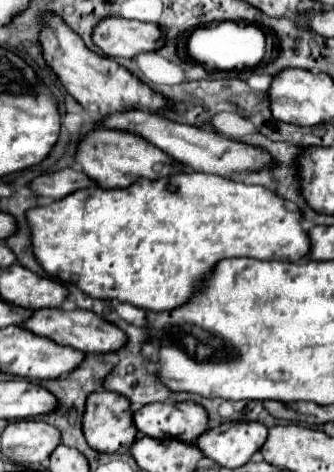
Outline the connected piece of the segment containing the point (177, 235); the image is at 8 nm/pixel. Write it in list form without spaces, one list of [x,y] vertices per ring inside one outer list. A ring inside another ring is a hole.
[[[198,171],[182,173],[182,175],[178,173],[178,175],[170,177],[170,181],[138,179],[138,181],[134,181],[134,185],[130,185],[126,189],[104,191],[100,187],[86,187],[86,189],[70,193],[64,199],[54,201],[46,207],[32,207],[30,211],[26,211],[26,221],[28,221],[28,227],[30,227],[34,259],[38,261],[38,265],[48,275],[60,279],[62,283],[76,285],[80,291],[84,291],[86,295],[90,295],[94,299],[118,299],[118,301],[130,303],[130,305],[146,309],[146,311],[170,311],[170,309],[186,303],[194,295],[194,291],[198,289],[200,277],[204,277],[214,267],[214,261],[220,261],[220,259],[226,259],[226,257],[252,257],[252,259],[260,259],[260,261],[300,261],[300,259],[304,259],[304,255],[310,249],[310,241],[306,237],[306,231],[300,225],[300,217],[302,217],[300,211],[284,209],[282,199],[262,185],[242,185],[242,183],[228,181],[226,177],[204,175],[204,173],[198,173]],[[170,185],[174,185],[176,191],[170,191]]]

